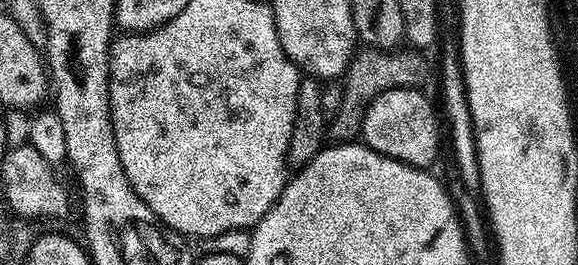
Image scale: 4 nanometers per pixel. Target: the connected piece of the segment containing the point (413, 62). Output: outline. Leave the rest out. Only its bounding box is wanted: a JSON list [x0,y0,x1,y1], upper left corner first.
[327,47,424,142]

